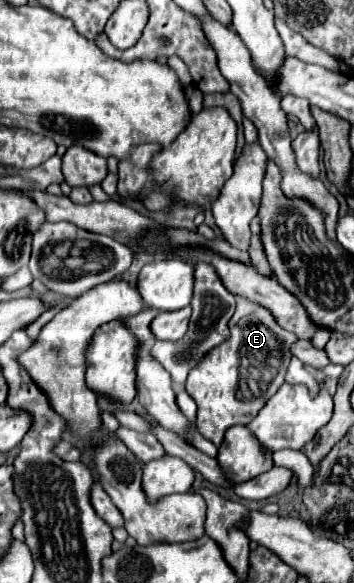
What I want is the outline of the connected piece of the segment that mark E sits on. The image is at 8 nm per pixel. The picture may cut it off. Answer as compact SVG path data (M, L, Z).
M236 297L236 313L230 319L230 337L206 353L186 379L186 391L198 405L196 427L206 439L218 447L228 427L246 425L254 419L284 383L294 341L298 341L298 337L282 329L268 309L254 305L254 301L246 301L246 297Z

